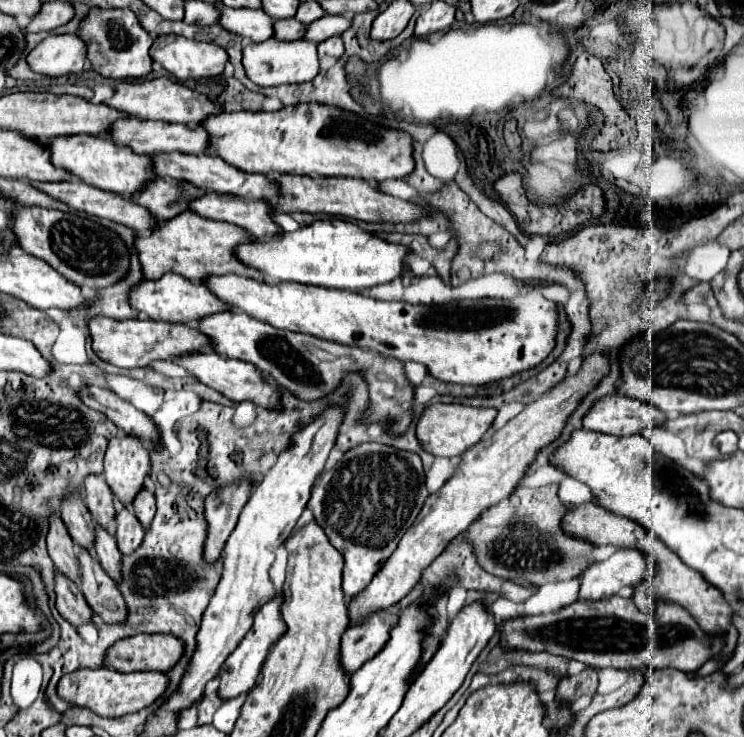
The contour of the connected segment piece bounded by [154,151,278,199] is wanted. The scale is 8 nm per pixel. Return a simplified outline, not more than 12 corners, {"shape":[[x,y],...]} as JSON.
{"shape":[[154,155],[158,177],[204,191],[274,199],[264,175],[230,167],[220,157]]}

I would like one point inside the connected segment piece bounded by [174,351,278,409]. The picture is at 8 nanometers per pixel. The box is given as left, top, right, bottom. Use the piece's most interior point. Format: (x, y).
(239, 381)

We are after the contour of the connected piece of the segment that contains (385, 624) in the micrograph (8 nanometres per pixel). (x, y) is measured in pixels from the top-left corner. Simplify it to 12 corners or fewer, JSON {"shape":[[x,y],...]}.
{"shape":[[372,615],[346,629],[342,669],[350,675],[388,641],[398,615]]}

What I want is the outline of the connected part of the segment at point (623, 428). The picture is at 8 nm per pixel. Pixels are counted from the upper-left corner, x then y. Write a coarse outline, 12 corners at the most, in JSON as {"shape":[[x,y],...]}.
{"shape":[[624,395],[594,401],[582,425],[588,431],[634,435],[662,423],[650,403]]}

